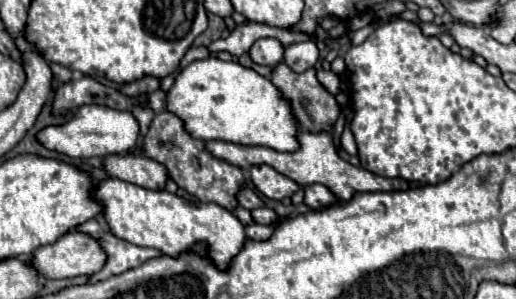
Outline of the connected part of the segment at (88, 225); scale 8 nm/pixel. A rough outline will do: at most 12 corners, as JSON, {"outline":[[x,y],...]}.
{"outline":[[96,219],[74,231],[94,237],[108,255],[88,283],[108,279],[160,257],[158,249],[138,247],[104,231]]}

